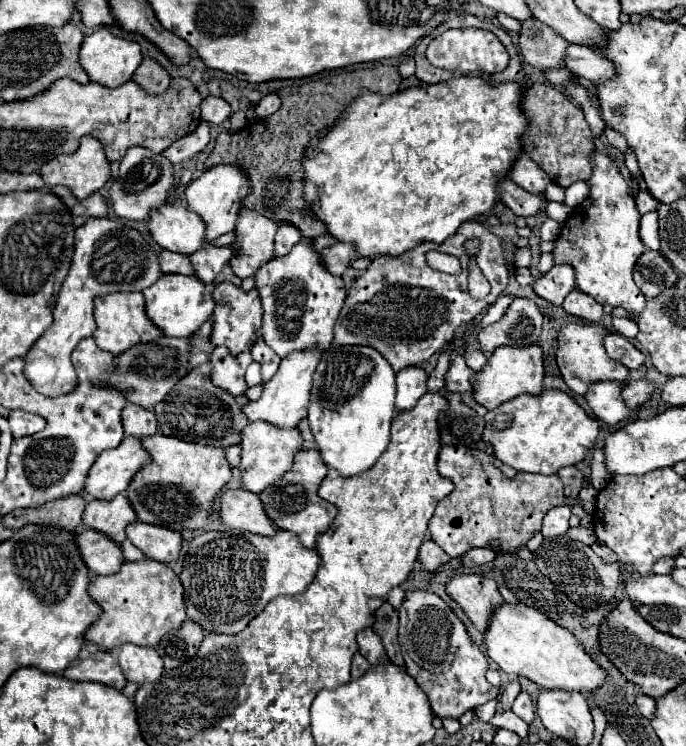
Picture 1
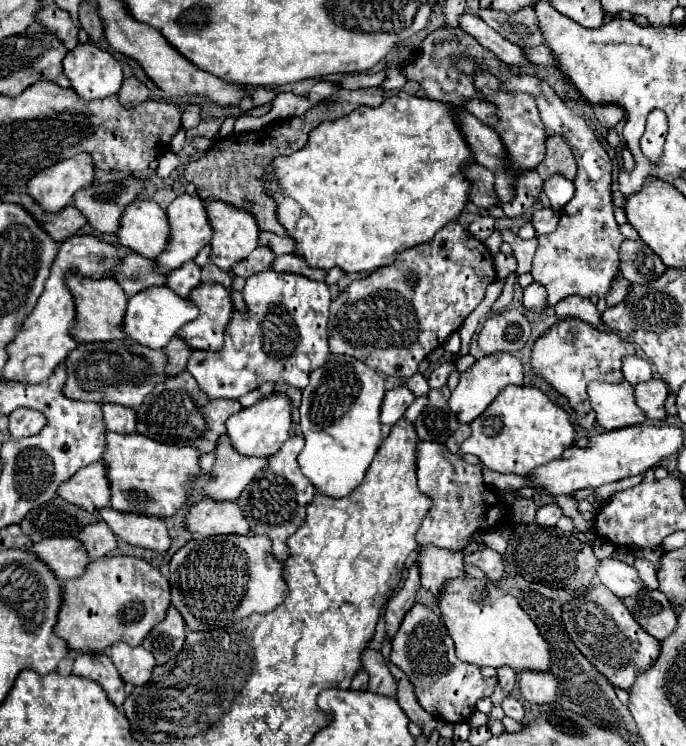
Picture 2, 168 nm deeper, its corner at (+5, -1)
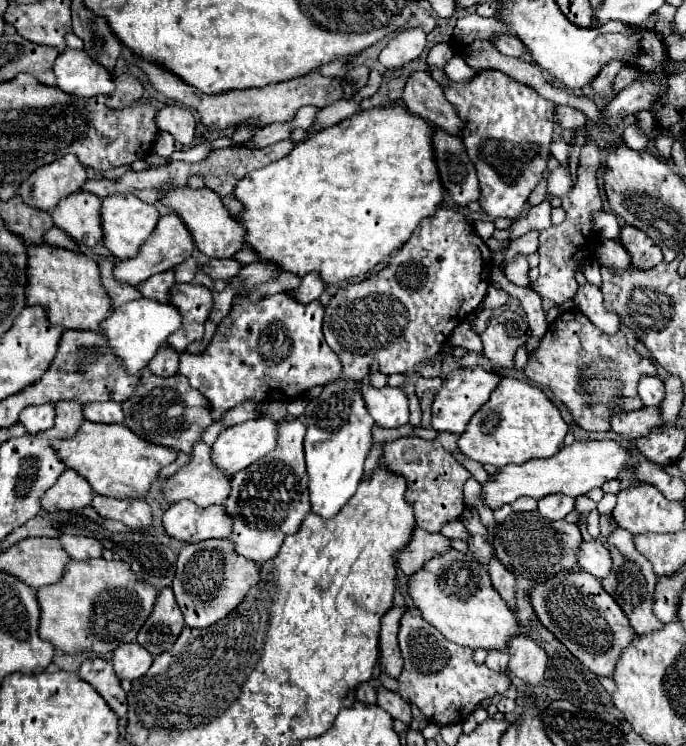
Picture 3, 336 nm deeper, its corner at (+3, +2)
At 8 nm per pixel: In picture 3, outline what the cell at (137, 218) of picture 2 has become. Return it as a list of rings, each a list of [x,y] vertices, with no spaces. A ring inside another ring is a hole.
[[[112,193],[102,199],[100,205],[100,221],[102,221],[102,243],[104,247],[116,257],[116,259],[126,259],[134,257],[144,243],[144,239],[150,237],[158,223],[158,211],[154,205],[140,201],[138,197],[126,195],[126,193]]]

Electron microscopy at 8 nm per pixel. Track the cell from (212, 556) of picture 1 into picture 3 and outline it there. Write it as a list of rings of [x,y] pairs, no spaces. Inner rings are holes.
[[[208,539],[182,547],[172,591],[188,627],[210,627],[212,623],[224,619],[234,605],[244,599],[248,589],[258,585],[258,581],[260,567],[254,561],[234,553],[234,547],[228,539]]]

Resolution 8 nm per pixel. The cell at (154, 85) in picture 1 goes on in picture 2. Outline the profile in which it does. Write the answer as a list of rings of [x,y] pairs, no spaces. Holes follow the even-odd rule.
[[[132,76],[132,78],[126,78],[122,82],[122,88],[118,92],[118,98],[120,98],[120,104],[124,108],[134,108],[134,106],[146,102],[148,100],[148,94],[150,94],[148,86],[142,80],[138,80],[138,78]]]

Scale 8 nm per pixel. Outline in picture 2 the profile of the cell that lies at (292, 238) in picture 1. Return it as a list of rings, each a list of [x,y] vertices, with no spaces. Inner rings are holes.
[[[258,246],[246,260],[242,260],[240,264],[236,264],[232,270],[236,276],[252,276],[256,272],[262,272],[262,270],[268,270],[276,260],[276,254],[272,248],[268,246]]]

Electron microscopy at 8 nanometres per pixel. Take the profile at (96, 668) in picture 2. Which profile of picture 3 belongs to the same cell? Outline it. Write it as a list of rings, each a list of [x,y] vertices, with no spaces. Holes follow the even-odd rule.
[[[88,659],[82,663],[78,677],[86,683],[90,683],[100,695],[102,699],[108,703],[108,707],[118,715],[118,717],[126,717],[128,705],[126,705],[126,693],[120,687],[120,679],[114,675],[110,661],[106,659]]]

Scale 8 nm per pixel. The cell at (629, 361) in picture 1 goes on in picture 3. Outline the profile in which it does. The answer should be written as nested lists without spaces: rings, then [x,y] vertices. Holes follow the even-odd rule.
[[[642,377],[638,383],[638,393],[644,405],[660,405],[664,397],[664,383],[658,377]]]

